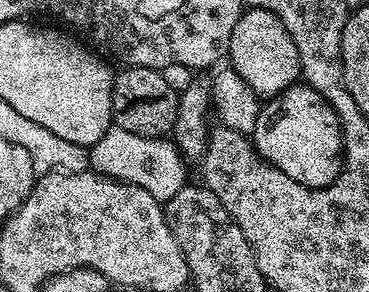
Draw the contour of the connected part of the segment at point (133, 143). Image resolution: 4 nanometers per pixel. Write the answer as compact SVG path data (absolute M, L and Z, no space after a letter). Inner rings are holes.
M112 126L92 146L90 154L90 171L98 172L100 176L113 180L141 186L145 190L149 190L149 194L153 194L153 198L157 198L160 202L173 198L177 188L184 187L189 180L185 157L167 138L138 136L129 134L129 130L121 130Z

